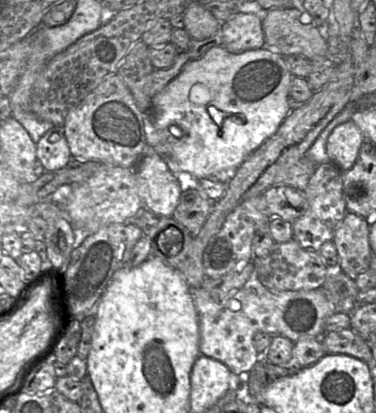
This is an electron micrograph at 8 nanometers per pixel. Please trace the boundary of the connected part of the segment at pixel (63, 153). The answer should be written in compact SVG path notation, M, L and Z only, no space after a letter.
M54 127L47 131L36 147L37 159L40 160L46 172L66 168L72 160L63 127Z

